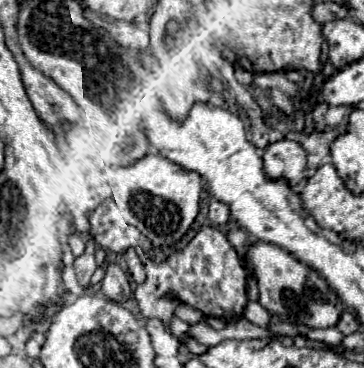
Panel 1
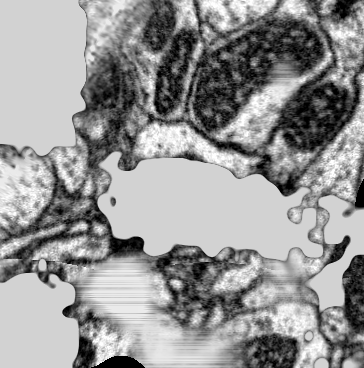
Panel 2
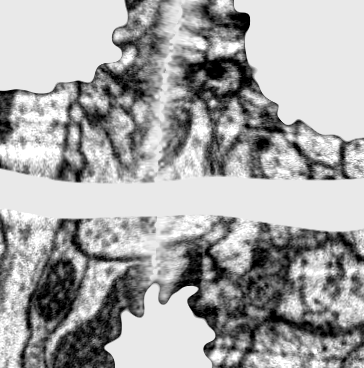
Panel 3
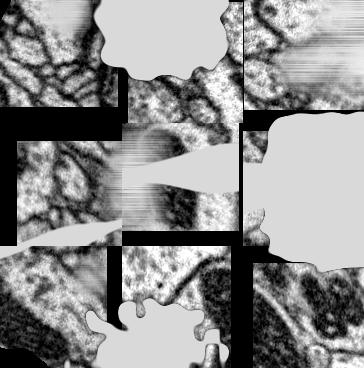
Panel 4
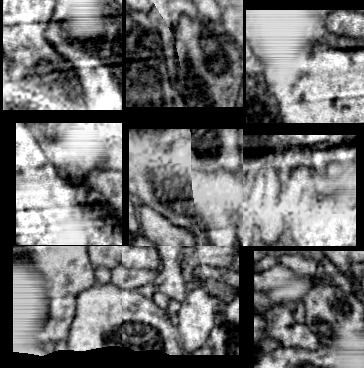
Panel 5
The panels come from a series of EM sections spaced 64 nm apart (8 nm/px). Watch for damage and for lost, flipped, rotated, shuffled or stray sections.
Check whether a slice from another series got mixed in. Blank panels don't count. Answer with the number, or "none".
none

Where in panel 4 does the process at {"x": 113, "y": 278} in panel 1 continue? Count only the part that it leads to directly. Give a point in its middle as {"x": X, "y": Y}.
{"x": 72, "y": 183}

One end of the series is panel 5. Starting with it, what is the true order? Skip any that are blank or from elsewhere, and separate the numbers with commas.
5, 2, 3, 4, 1

